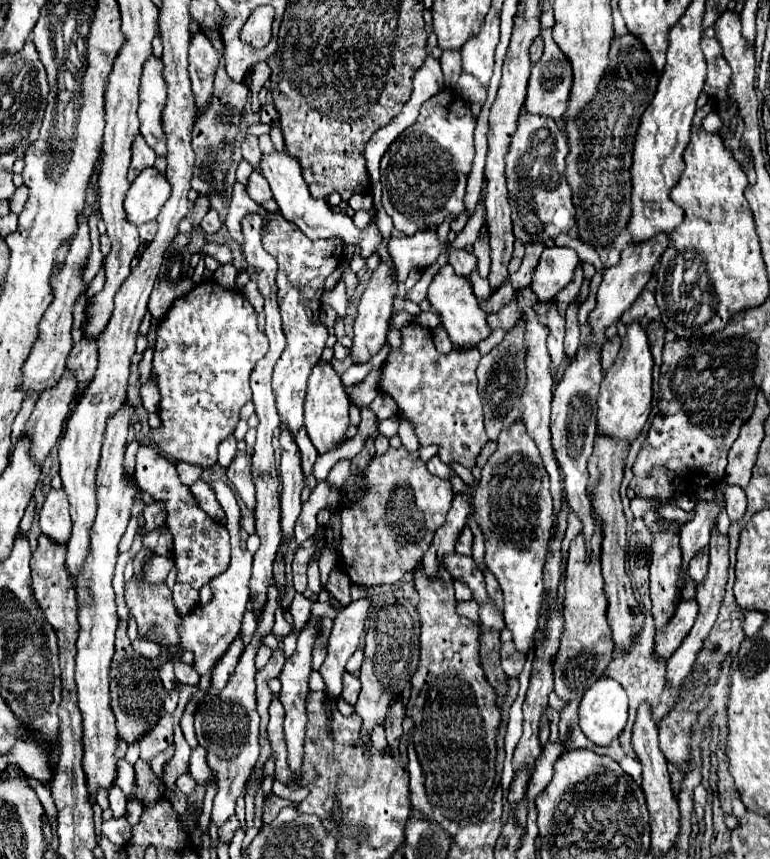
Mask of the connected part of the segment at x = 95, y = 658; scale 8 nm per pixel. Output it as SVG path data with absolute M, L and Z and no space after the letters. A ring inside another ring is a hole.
M123 405L111 421L107 421L107 435L103 441L103 461L99 463L97 473L97 517L95 525L91 527L91 553L87 555L83 577L79 577L79 639L77 639L77 657L75 657L75 681L79 691L79 709L83 713L83 743L85 743L85 757L83 757L83 771L87 775L89 795L97 795L99 789L109 789L117 777L115 769L115 749L117 749L117 727L115 715L111 713L111 697L109 697L109 665L113 657L113 641L115 629L119 623L115 593L111 587L113 569L117 561L117 545L121 535L125 533L127 521L131 517L131 505L137 499L137 485L125 475L123 469L123 455L125 455L125 441L127 429L133 415L133 407Z

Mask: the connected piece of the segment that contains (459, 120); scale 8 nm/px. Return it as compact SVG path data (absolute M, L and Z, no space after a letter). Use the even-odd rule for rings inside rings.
M447 87L423 103L419 119L389 145L381 159L383 209L405 235L433 229L465 209L465 185L475 155L475 119L469 103L451 93L453 89Z

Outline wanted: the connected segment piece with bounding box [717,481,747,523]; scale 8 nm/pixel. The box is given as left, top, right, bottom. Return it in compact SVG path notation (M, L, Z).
M723 481L717 485L719 489L723 489L725 493L725 501L727 501L727 515L731 519L731 523L739 521L747 509L747 499L745 499L745 491L739 487L727 487L723 485Z

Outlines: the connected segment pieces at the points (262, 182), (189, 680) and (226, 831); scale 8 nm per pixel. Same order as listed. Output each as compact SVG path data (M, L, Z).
M253 171L251 177L249 177L247 193L257 203L263 203L263 201L269 201L271 199L271 189L267 185L267 179L261 173L257 173L257 171Z
M175 661L175 677L185 685L197 685L199 683L199 675L195 673L195 669L191 669L191 665L177 663L177 661Z
M237 815L229 817L229 819L219 827L219 839L225 841L225 843L229 843L229 841L233 839L233 835L235 835L235 831L237 831L239 827L241 827L241 823L239 823Z

